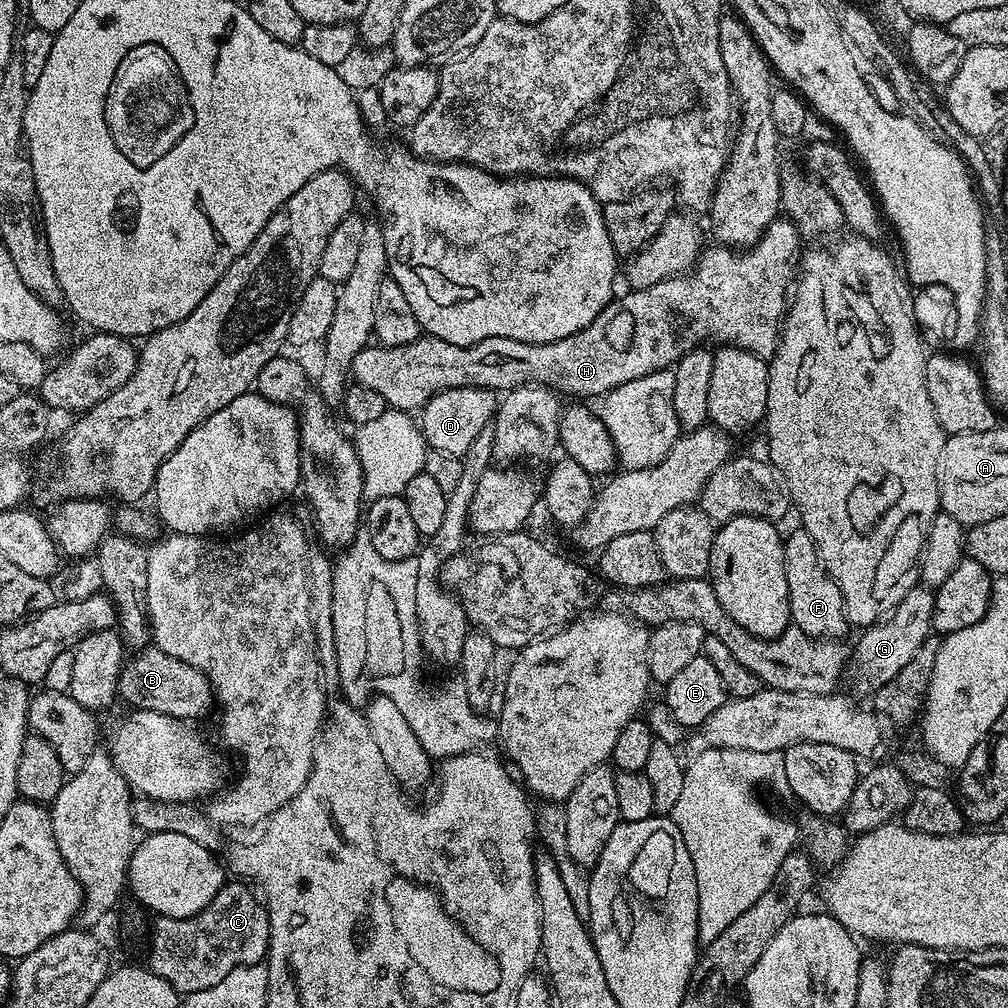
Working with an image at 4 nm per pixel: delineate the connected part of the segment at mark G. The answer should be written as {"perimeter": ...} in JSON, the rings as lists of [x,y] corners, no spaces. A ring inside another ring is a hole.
{"perimeter":[[[913,586],[904,593],[902,602],[898,602],[898,606],[884,619],[877,624],[867,625],[861,631],[864,633],[861,634],[856,649],[851,649],[850,663],[846,668],[846,684],[848,680],[854,691],[872,694],[877,688],[890,682],[890,678],[894,678],[894,674],[898,674],[898,670],[902,670],[902,666],[906,666],[906,662],[914,658],[918,646],[929,639],[935,601],[936,597],[929,589]]]}

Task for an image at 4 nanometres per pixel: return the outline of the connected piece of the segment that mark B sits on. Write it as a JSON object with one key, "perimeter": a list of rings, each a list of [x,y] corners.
{"perimeter":[[[149,646],[137,651],[136,656],[127,661],[120,669],[120,690],[118,693],[121,701],[125,700],[136,710],[157,712],[173,716],[179,720],[196,722],[199,716],[204,716],[214,708],[214,693],[212,684],[194,666],[182,662],[178,658],[170,658],[161,648]]]}

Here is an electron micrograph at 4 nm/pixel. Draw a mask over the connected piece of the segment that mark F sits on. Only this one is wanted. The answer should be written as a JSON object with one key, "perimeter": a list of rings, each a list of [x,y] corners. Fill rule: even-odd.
{"perimeter":[[[797,530],[783,537],[784,569],[786,570],[786,586],[790,602],[791,623],[801,628],[806,634],[815,636],[817,640],[834,640],[843,637],[843,632],[850,628],[848,616],[844,613],[844,595],[840,587],[832,581],[831,576],[820,563],[820,555],[816,553],[816,543],[810,534]]]}

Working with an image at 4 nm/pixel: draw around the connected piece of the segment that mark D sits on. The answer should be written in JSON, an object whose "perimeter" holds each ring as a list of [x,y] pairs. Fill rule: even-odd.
{"perimeter":[[[451,388],[434,394],[434,398],[426,401],[418,412],[418,427],[424,433],[425,445],[433,452],[445,452],[463,458],[474,438],[478,438],[478,434],[482,434],[482,430],[493,423],[497,403],[497,393],[491,392],[489,388]]]}

